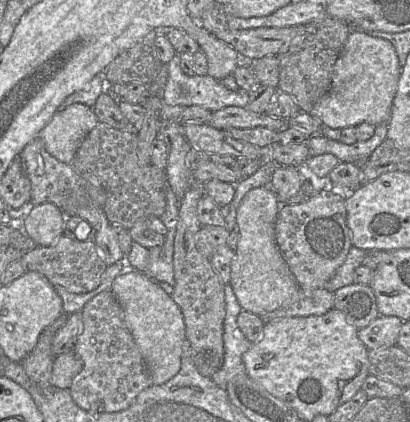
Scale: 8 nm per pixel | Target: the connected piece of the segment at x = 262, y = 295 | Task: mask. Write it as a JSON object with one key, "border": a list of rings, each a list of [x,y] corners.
{"border":[[[270,186],[251,189],[236,211],[239,232],[235,256],[231,263],[229,285],[244,311],[263,316],[294,301],[299,286],[286,263],[275,235],[281,203]]]}

